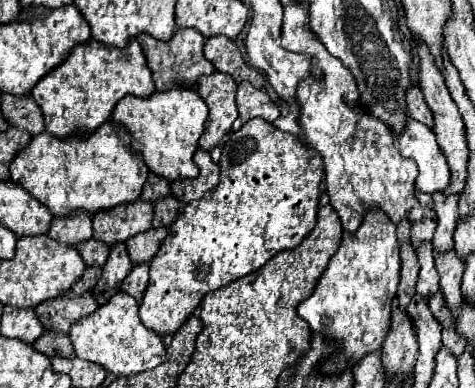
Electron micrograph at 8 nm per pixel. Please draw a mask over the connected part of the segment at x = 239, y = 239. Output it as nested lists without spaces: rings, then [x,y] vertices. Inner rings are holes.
[[[248,120],[240,130],[228,136],[218,164],[222,170],[218,186],[200,200],[192,200],[184,206],[150,262],[150,282],[140,302],[140,320],[162,336],[176,332],[196,310],[204,294],[262,268],[276,252],[298,246],[316,224],[324,162],[314,148],[308,148],[294,134],[282,132],[266,120]]]

